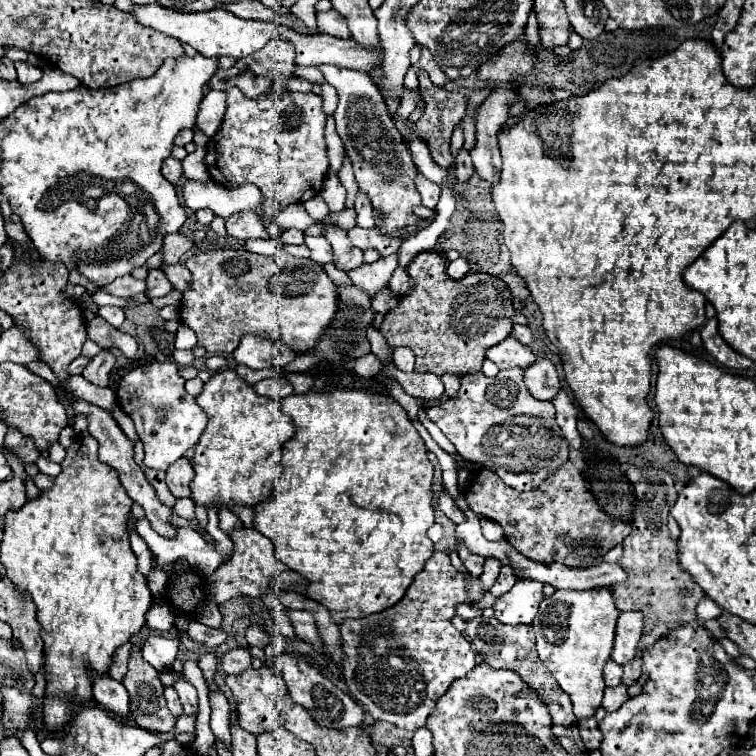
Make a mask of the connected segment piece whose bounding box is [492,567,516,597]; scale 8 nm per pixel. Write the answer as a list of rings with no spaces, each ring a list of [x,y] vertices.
[[[502,567],[500,575],[498,575],[498,581],[494,583],[494,597],[500,597],[504,595],[506,591],[510,591],[510,587],[516,583],[516,577],[514,577],[514,571],[510,571],[510,567]]]

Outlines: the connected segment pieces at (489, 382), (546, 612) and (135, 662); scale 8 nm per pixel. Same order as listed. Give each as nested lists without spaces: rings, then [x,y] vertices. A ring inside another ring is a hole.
[[[506,369],[494,379],[482,371],[464,375],[458,399],[446,399],[426,409],[426,413],[450,439],[462,459],[494,471],[516,491],[532,491],[550,471],[568,461],[568,447],[556,425],[554,405],[530,395],[524,385],[524,369]],[[524,471],[530,471],[530,475],[518,475]]]
[[[608,587],[590,589],[590,591],[556,591],[552,597],[544,597],[540,603],[538,615],[534,617],[532,629],[536,633],[536,651],[542,659],[544,667],[554,675],[558,685],[564,693],[572,699],[572,711],[578,721],[594,717],[596,709],[600,707],[602,693],[604,693],[604,679],[602,679],[602,667],[610,659],[610,651],[614,645],[614,629],[618,619],[618,609],[614,605],[612,591]]]
[[[138,649],[130,653],[128,673],[122,683],[128,689],[130,713],[138,727],[154,733],[170,733],[174,729],[176,717],[166,707],[158,671],[142,659]]]

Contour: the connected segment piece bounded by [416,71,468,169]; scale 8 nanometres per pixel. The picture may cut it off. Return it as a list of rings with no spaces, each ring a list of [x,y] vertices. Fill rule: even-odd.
[[[418,71],[418,79],[420,79],[420,93],[422,93],[424,103],[426,103],[424,115],[416,123],[418,135],[426,135],[426,143],[430,143],[430,155],[434,155],[434,163],[438,163],[442,169],[448,169],[450,161],[452,161],[452,157],[450,157],[450,137],[452,137],[454,127],[466,115],[466,103],[468,103],[468,99],[462,93],[446,91],[442,87],[432,85],[430,77],[426,75],[426,71]]]

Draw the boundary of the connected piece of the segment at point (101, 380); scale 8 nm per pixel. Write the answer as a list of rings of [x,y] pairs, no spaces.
[[[102,351],[98,357],[94,357],[88,367],[84,369],[82,377],[86,377],[88,381],[92,381],[94,385],[100,385],[100,387],[108,387],[110,383],[110,371],[116,363],[116,357],[110,353],[110,351]]]

